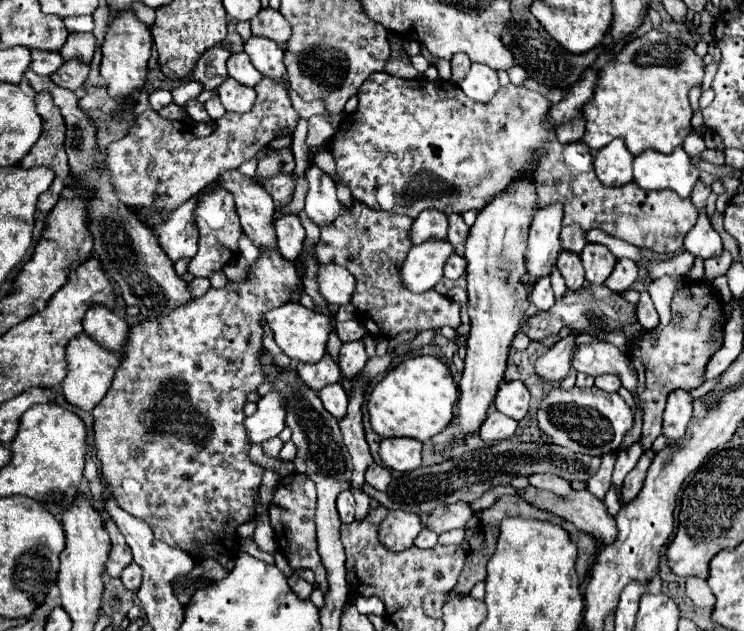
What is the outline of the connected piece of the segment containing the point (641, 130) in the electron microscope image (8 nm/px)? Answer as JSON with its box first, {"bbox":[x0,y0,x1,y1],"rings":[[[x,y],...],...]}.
{"bbox":[583,30,703,156],"rings":[[[651,30],[647,36],[629,42],[623,46],[611,62],[607,62],[597,76],[597,86],[593,92],[593,98],[583,106],[585,116],[585,136],[583,142],[591,150],[599,150],[607,146],[613,138],[623,138],[627,150],[637,156],[645,150],[657,150],[657,152],[673,152],[677,146],[683,144],[687,134],[691,132],[691,118],[693,110],[689,106],[689,90],[697,86],[703,80],[703,60],[695,54],[693,48],[681,46],[677,40],[673,40],[669,34]]]}

